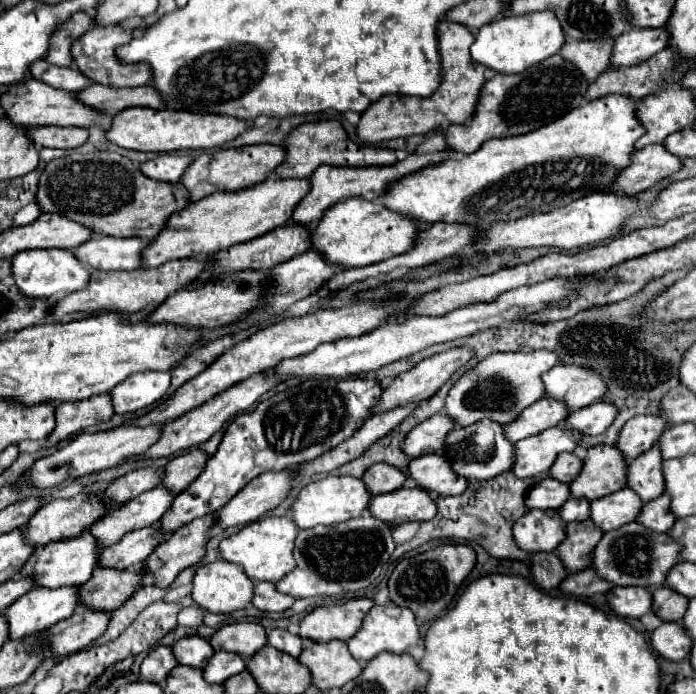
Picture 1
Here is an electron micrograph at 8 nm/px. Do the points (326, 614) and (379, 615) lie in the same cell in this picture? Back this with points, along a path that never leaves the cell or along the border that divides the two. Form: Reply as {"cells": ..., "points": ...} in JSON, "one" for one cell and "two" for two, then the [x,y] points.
{"cells":"two","points":[[346,642],[361,628],[363,617],[374,607],[374,604]]}

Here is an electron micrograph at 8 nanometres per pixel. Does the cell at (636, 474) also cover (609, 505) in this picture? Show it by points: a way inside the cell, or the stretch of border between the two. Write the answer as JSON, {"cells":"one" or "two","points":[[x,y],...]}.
{"cells":"two","points":[[627,486],[629,487],[629,489],[632,489],[637,495],[639,495],[641,501],[644,504]]}

